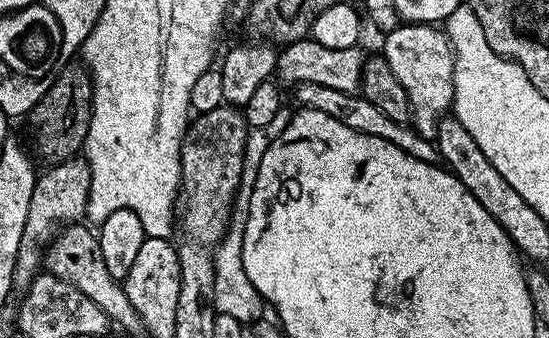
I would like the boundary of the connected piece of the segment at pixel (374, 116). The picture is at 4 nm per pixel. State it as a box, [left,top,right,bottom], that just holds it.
[293,82,440,163]

